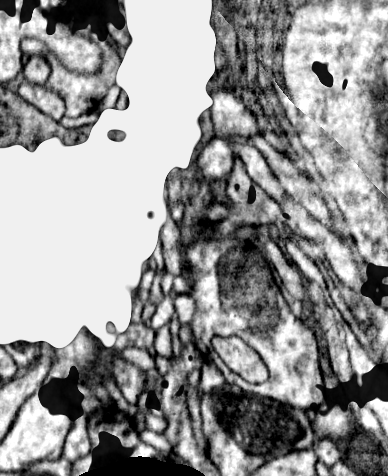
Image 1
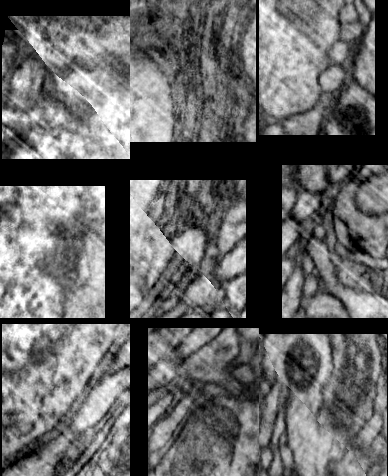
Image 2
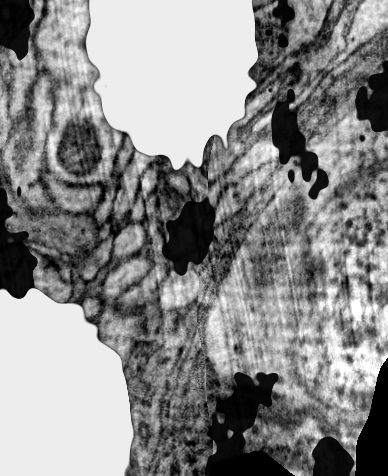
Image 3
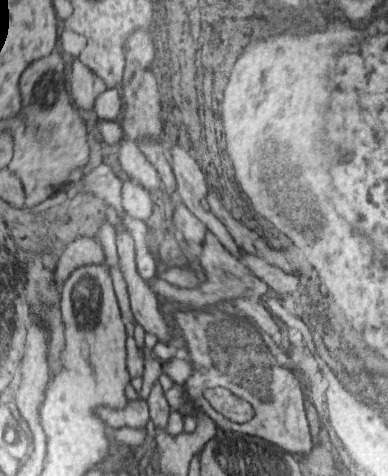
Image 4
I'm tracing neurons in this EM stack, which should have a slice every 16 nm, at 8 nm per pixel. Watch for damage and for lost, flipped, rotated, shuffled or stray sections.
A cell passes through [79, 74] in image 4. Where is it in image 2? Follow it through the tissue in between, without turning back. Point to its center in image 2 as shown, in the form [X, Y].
[303, 129]

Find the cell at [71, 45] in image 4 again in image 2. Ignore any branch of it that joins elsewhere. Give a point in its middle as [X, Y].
[331, 79]

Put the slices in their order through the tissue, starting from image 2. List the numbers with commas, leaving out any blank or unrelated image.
2, 1, 3, 4

